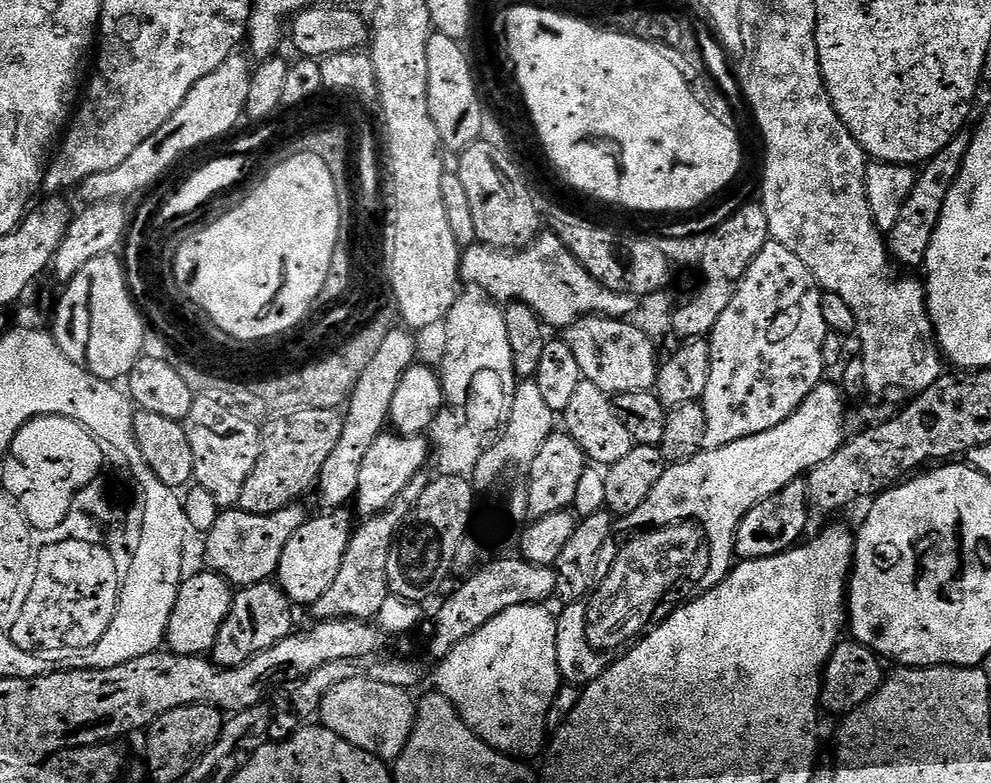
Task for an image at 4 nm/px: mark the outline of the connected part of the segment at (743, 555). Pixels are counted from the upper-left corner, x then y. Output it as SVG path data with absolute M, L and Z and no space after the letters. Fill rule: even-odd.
M798 478L790 484L785 484L782 490L754 506L739 524L735 534L735 557L739 561L761 560L795 547L803 539L801 536L808 526L808 512L810 513L810 501L807 481Z

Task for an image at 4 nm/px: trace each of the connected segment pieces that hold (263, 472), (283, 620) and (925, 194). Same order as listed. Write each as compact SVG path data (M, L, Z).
M302 410L298 414L279 417L280 425L272 428L260 441L260 457L256 459L250 478L240 495L239 511L273 516L278 510L297 503L308 488L308 480L319 477L326 458L334 450L346 427L341 413L336 410Z
M272 582L241 588L235 593L230 614L216 635L216 644L210 653L211 663L218 668L241 668L259 652L265 652L294 632L293 605L279 586Z
M961 130L941 152L923 165L922 171L917 175L914 190L910 198L906 198L906 206L902 206L902 214L886 240L891 255L895 259L897 256L906 267L919 269L923 265L948 192L956 185L960 167L971 146L972 136L967 131Z

